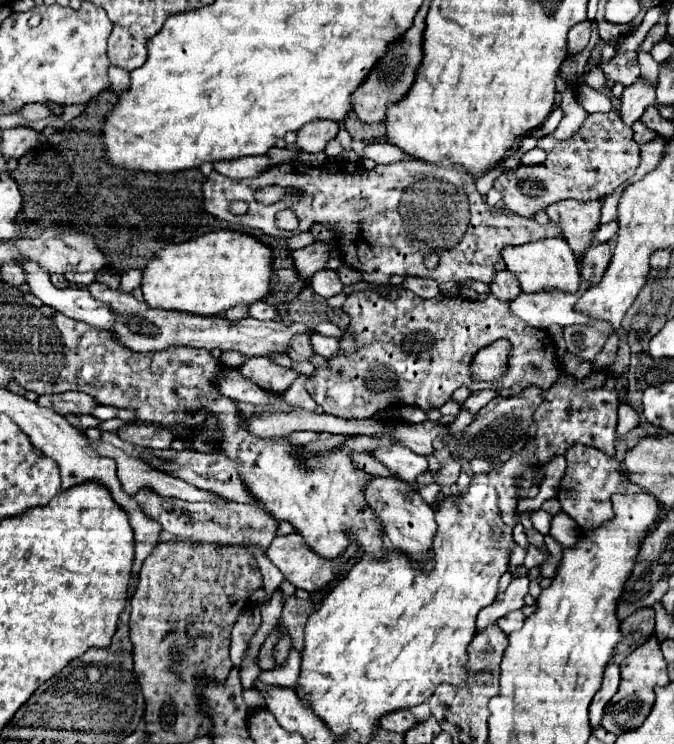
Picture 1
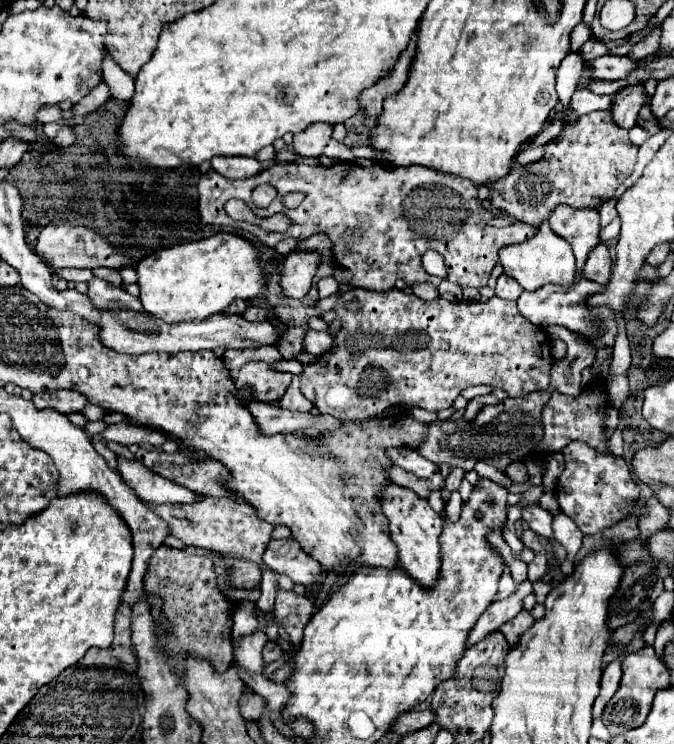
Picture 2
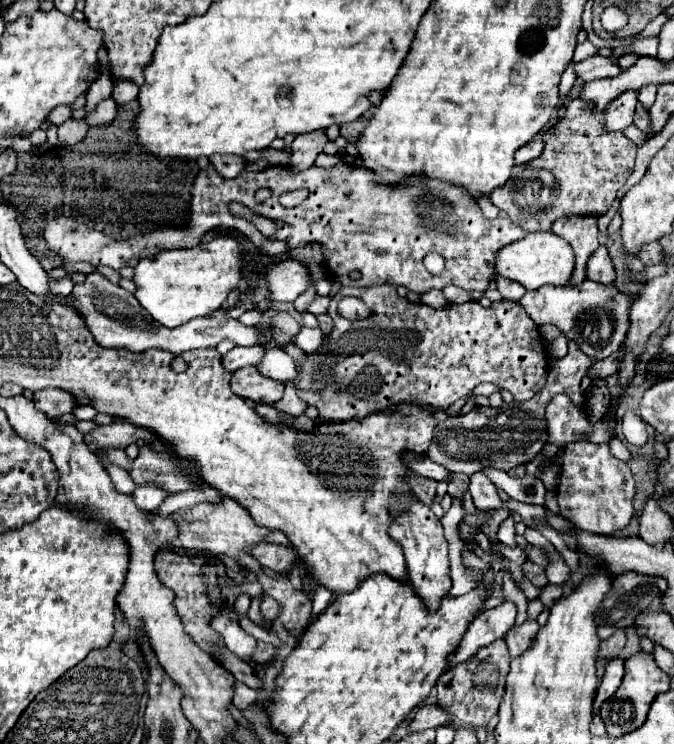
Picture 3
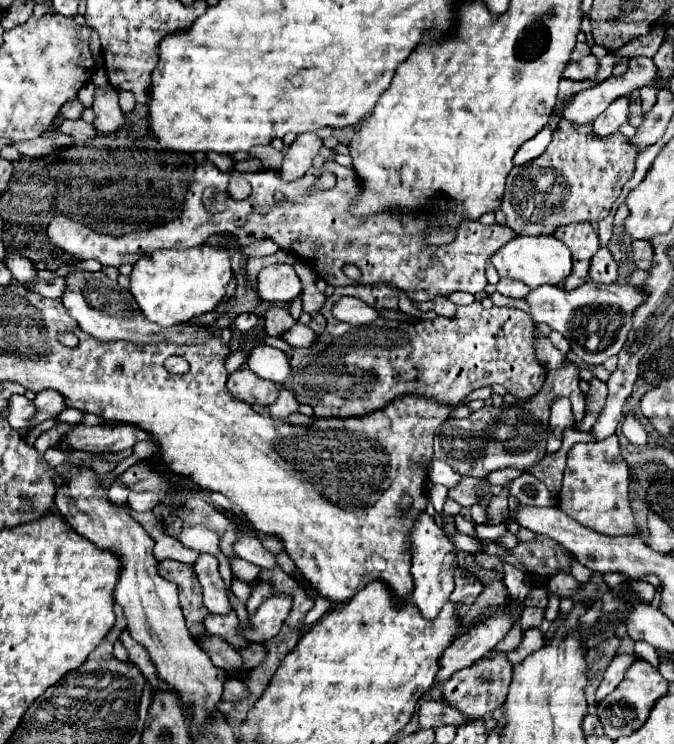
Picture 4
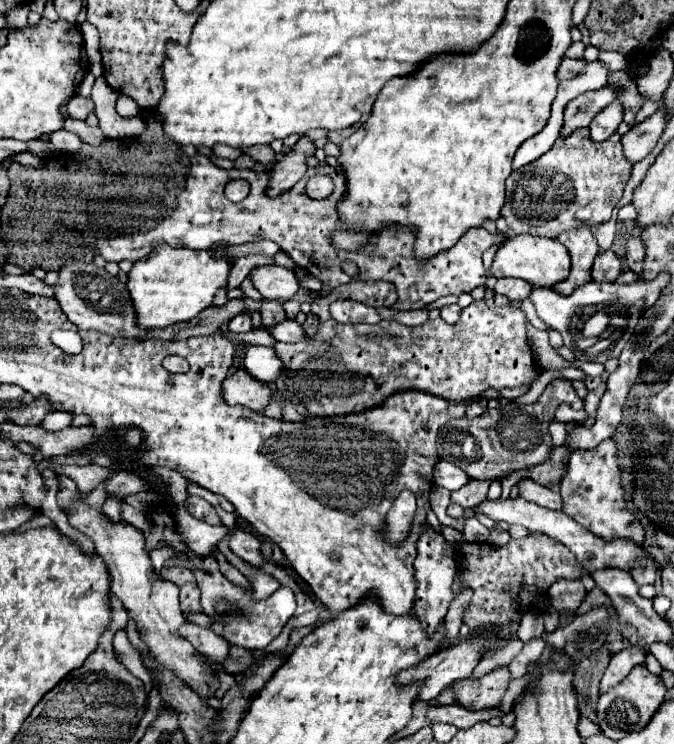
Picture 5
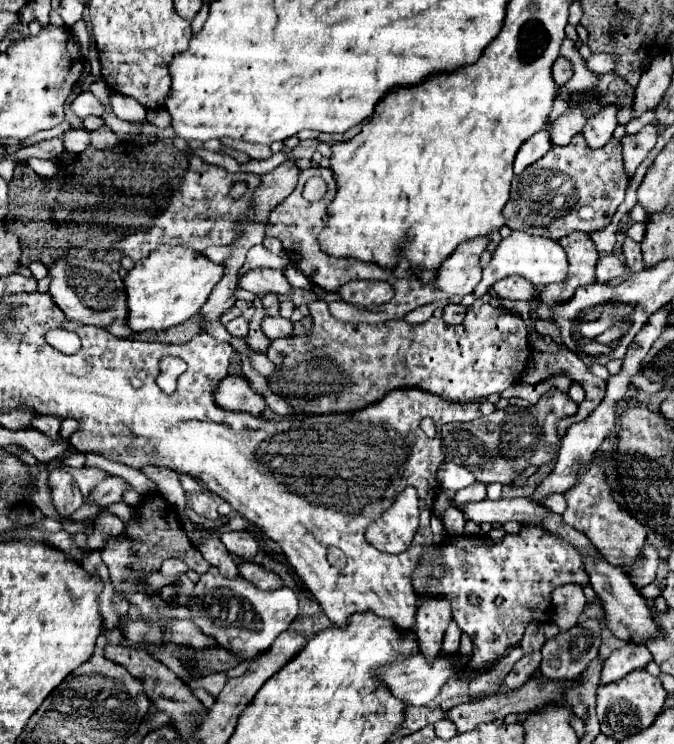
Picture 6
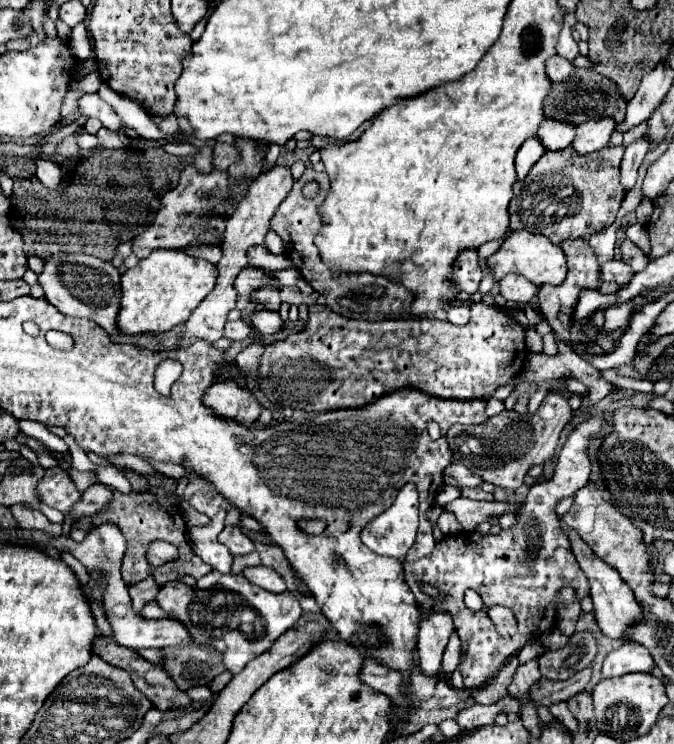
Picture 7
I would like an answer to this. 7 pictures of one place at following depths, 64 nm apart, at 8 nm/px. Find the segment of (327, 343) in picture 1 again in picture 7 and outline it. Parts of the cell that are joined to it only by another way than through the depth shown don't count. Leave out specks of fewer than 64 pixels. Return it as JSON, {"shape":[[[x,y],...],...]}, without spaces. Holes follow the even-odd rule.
{"shape":[[[260,310],[260,312],[250,314],[248,322],[260,334],[276,334],[276,332],[280,332],[284,328],[284,322],[280,320],[280,314],[278,312],[270,312],[270,310]]]}

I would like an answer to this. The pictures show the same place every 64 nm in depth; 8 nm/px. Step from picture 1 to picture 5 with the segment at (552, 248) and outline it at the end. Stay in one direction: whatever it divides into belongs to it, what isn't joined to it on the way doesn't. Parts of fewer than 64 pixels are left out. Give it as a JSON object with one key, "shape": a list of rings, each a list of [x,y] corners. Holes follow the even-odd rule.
{"shape":[[[518,234],[512,238],[506,238],[492,262],[490,274],[494,278],[504,278],[504,276],[512,276],[512,278],[522,278],[526,282],[530,282],[534,288],[550,288],[562,280],[568,278],[570,272],[570,256],[568,250],[552,238],[542,238],[542,236],[530,236],[530,234]]]}

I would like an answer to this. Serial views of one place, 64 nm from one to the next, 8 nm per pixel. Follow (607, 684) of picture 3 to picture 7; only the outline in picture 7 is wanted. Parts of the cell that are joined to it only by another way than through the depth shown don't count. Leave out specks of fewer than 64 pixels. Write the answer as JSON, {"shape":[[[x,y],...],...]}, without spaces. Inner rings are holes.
{"shape":[[[622,644],[618,650],[610,652],[602,666],[602,678],[624,676],[630,672],[652,672],[654,660],[648,650],[640,644]]]}

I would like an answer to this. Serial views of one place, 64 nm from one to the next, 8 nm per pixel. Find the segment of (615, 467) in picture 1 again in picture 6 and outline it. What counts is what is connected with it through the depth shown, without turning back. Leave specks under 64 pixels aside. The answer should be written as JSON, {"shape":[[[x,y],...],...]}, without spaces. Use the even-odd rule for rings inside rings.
{"shape":[[[598,458],[592,460],[590,468],[580,472],[578,484],[572,490],[568,490],[564,496],[568,502],[568,508],[562,514],[564,524],[584,532],[588,540],[592,540],[592,546],[604,556],[604,560],[608,560],[612,566],[620,566],[624,574],[630,576],[634,562],[642,558],[642,546],[644,546],[648,530],[614,502]]]}

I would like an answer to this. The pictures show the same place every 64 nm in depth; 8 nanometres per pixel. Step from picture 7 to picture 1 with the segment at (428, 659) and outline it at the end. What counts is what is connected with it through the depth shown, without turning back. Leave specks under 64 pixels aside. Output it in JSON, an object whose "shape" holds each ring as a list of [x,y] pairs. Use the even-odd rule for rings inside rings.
{"shape":[[[376,476],[364,490],[370,508],[378,514],[378,520],[384,526],[386,536],[392,542],[392,548],[416,558],[416,568],[432,568],[432,540],[436,534],[434,508],[428,506],[418,492],[412,490],[410,484],[396,478],[380,478]]]}

